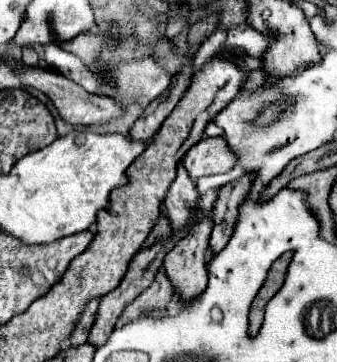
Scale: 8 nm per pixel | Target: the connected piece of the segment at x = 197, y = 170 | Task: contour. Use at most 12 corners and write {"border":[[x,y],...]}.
{"border":[[203,137],[183,157],[193,179],[227,173],[237,153],[225,137]]}

